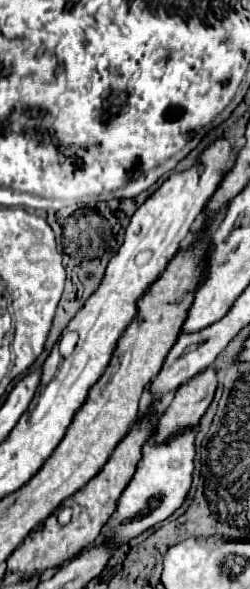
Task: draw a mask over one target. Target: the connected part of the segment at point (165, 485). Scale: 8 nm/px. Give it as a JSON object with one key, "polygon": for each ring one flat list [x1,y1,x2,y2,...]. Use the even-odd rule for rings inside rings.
{"polygon":[[198,429,182,431,166,445,144,445,140,467,136,467,134,477,130,479,128,487,118,499,116,515,108,519,108,523,102,529,102,535,98,541,104,541,112,537,120,547,122,543,128,543,130,539,138,537,142,531,154,527,156,523,168,519,186,499,190,485,192,485,192,471,194,471,194,439],[156,499,156,507,150,507,150,501]]}

